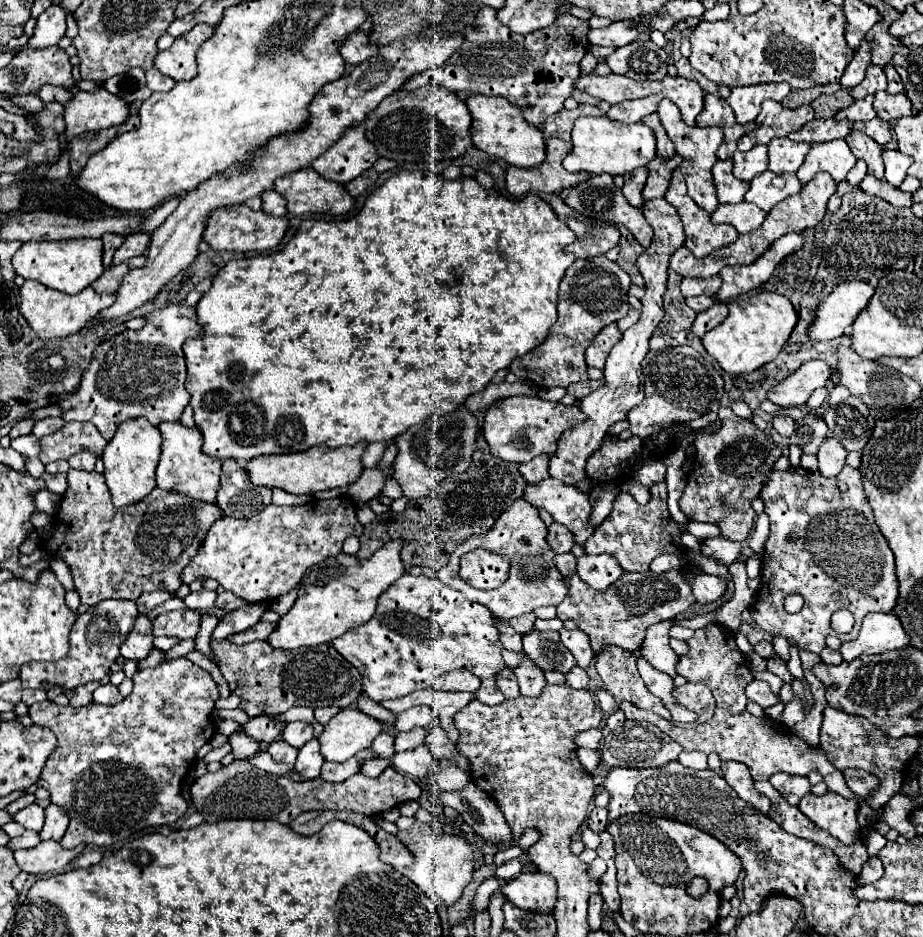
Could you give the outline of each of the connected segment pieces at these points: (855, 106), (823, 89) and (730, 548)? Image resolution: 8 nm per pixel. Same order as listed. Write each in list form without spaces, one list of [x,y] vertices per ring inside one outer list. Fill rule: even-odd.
[[[865,96],[863,100],[855,100],[851,106],[843,108],[841,112],[835,114],[837,120],[849,120],[849,122],[857,122],[857,120],[873,120],[875,118],[875,110],[873,110],[873,96]]]
[[[827,84],[827,86],[817,86],[817,88],[807,88],[807,90],[791,90],[789,92],[789,96],[785,98],[785,100],[781,100],[781,104],[783,106],[787,106],[787,108],[797,108],[797,106],[801,106],[801,104],[811,104],[817,96],[821,96],[821,94],[827,94],[827,92],[835,92],[835,90],[839,90],[841,86],[839,84]]]
[[[723,536],[701,542],[701,550],[703,550],[705,556],[719,558],[721,562],[725,562],[725,566],[729,566],[733,560],[737,560],[741,556],[741,544],[727,540]]]

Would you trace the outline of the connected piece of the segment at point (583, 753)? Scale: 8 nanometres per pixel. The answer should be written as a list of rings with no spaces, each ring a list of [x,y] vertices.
[[[579,748],[579,750],[577,750],[577,754],[579,754],[579,760],[581,760],[583,768],[585,768],[585,770],[589,770],[589,772],[593,772],[593,770],[597,768],[597,764],[601,762],[601,754],[599,754],[599,750]]]

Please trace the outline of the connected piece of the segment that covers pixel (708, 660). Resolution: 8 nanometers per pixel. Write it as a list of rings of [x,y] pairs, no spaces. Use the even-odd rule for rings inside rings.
[[[709,622],[703,628],[695,630],[693,638],[687,640],[689,652],[679,658],[677,662],[677,674],[683,676],[687,682],[701,682],[709,686],[717,700],[717,708],[711,720],[705,724],[697,724],[693,730],[681,730],[673,726],[669,720],[661,720],[661,730],[671,736],[675,742],[679,742],[685,752],[703,752],[703,754],[719,754],[721,760],[735,760],[741,762],[749,768],[753,780],[769,780],[777,772],[787,772],[787,774],[799,774],[807,776],[809,772],[817,770],[823,776],[823,782],[827,788],[835,794],[841,794],[843,798],[857,800],[859,810],[857,810],[857,820],[861,828],[871,828],[879,816],[883,814],[883,808],[871,808],[867,800],[859,798],[855,792],[849,790],[843,772],[837,772],[825,752],[821,752],[819,746],[809,746],[801,738],[793,736],[791,728],[787,728],[783,722],[775,722],[773,718],[755,718],[745,710],[745,686],[749,680],[753,680],[751,670],[747,668],[745,656],[739,652],[735,644],[735,634],[727,630],[721,624]]]

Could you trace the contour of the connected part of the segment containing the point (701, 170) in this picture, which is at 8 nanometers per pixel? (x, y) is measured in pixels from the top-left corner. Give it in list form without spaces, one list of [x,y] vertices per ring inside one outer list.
[[[663,98],[663,100],[659,102],[657,114],[659,114],[659,118],[661,118],[663,128],[667,130],[669,140],[675,144],[677,154],[683,156],[683,162],[681,162],[679,170],[683,172],[683,176],[685,176],[685,180],[687,180],[687,192],[689,192],[689,196],[691,196],[703,210],[707,210],[707,212],[711,214],[711,212],[717,208],[717,204],[719,204],[719,202],[717,202],[717,194],[715,194],[715,184],[713,184],[711,168],[713,168],[713,164],[717,162],[715,152],[717,152],[719,144],[723,142],[721,128],[717,128],[717,126],[715,126],[715,128],[687,126],[687,124],[681,120],[679,108],[677,108],[671,100],[667,100],[667,98]]]

